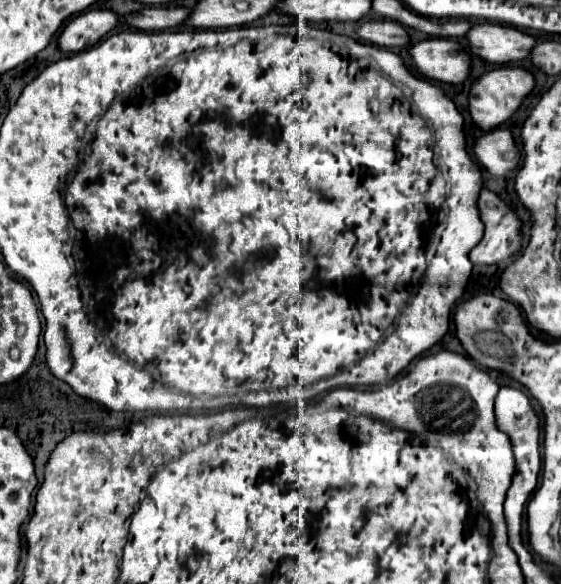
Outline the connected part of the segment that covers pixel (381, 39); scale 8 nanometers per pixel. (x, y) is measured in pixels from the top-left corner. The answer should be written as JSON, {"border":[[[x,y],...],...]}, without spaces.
{"border":[[[366,20],[358,28],[358,36],[374,46],[392,48],[392,46],[406,46],[410,44],[410,36],[404,26],[390,20]]]}

